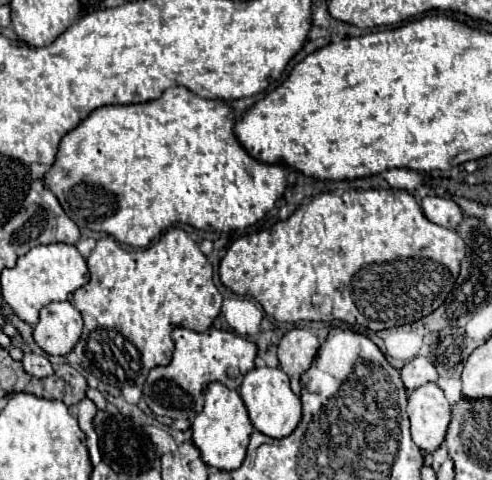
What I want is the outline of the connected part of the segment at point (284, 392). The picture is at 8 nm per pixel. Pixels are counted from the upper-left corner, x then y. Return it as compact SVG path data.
M252 368L244 374L240 396L248 408L248 416L254 424L254 428L270 438L286 438L294 432L302 418L302 406L300 398L290 390L290 380L280 368Z

